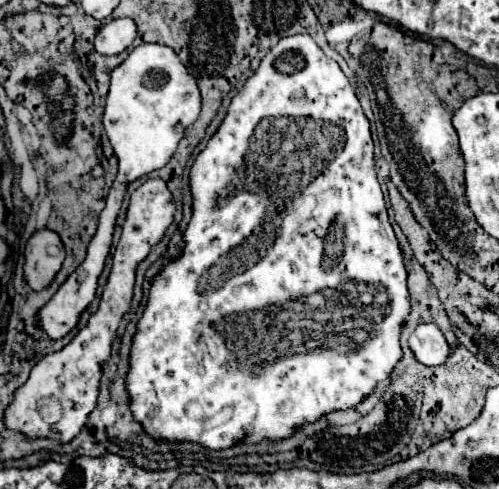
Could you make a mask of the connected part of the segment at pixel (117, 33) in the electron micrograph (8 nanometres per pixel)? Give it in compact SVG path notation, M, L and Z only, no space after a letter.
M114 18L98 30L94 48L104 56L116 56L134 42L136 34L138 28L132 18Z

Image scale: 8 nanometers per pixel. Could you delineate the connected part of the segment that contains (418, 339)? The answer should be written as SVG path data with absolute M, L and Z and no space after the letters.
M418 324L408 336L408 344L416 360L426 366L440 366L450 354L448 342L436 324Z

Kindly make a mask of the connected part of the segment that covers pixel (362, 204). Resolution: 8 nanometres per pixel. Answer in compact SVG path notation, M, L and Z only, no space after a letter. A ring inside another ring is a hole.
M296 34L296 36L282 38L264 56L264 60L260 62L260 68L244 84L244 90L232 100L222 126L208 140L206 148L196 158L190 172L192 172L190 180L192 180L194 208L192 208L190 226L184 232L184 250L178 260L166 266L152 280L150 302L144 310L144 316L138 322L138 332L134 336L130 374L126 380L126 386L130 392L130 412L134 420L142 422L144 430L150 432L154 438L170 440L170 442L190 440L212 450L222 450L222 448L234 446L236 442L254 444L264 438L282 440L292 436L298 426L306 422L314 422L322 418L326 412L348 410L356 406L364 396L368 396L374 390L374 386L380 380L390 376L392 368L402 358L400 328L410 308L410 296L406 288L406 268L402 264L398 240L388 222L384 196L376 178L370 122L364 116L362 106L354 94L354 88L350 86L340 66L320 50L320 46L310 38L310 34ZM324 240L330 240L330 260L326 258L326 252L324 252Z

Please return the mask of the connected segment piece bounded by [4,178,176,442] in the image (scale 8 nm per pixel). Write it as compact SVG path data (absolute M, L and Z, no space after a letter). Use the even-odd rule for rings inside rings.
M162 178L146 180L130 196L126 222L122 226L122 238L112 256L112 272L104 286L98 312L88 320L88 326L82 328L70 344L66 344L60 352L44 356L30 372L28 382L16 390L14 404L6 408L6 416L4 416L4 422L10 430L18 430L28 438L46 436L60 442L70 442L78 434L78 430L82 430L86 416L96 408L96 400L100 394L102 366L110 358L112 340L116 336L118 324L122 316L130 310L130 302L134 296L136 268L150 254L150 250L164 238L168 226L174 220L174 212L176 212L176 204L172 192L168 190ZM44 396L54 396L60 400L60 404L64 402L64 418L60 418L56 424L44 422L36 410L36 402Z

